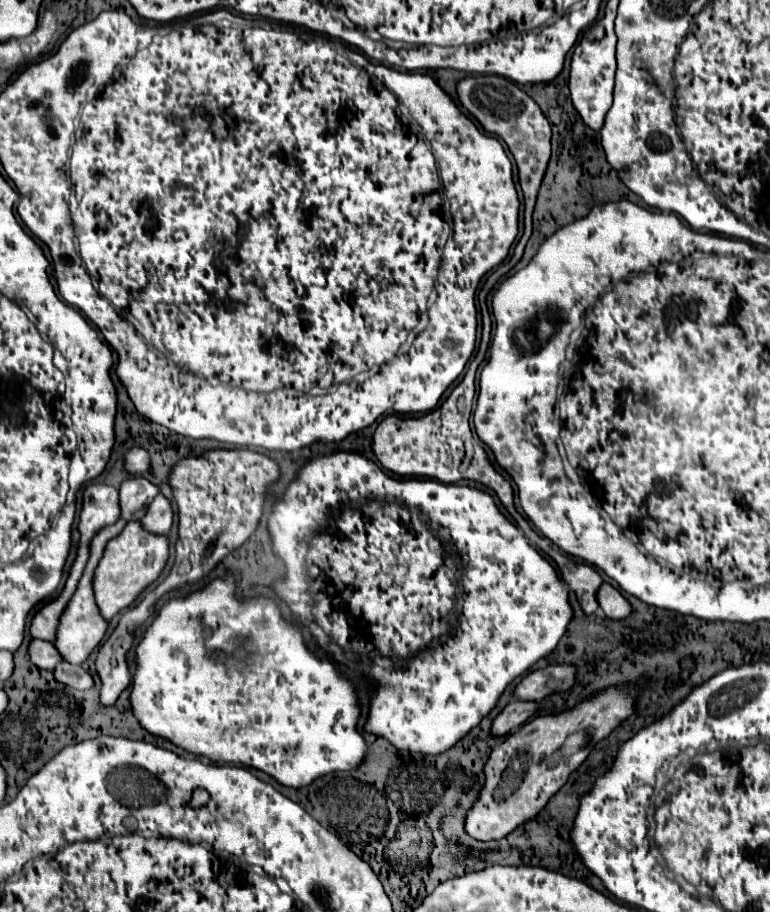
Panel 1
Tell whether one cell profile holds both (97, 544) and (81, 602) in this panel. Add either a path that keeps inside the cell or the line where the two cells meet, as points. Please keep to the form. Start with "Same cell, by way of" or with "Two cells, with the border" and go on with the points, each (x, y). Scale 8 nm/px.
Same cell, by way of (80, 592), (78, 599)

